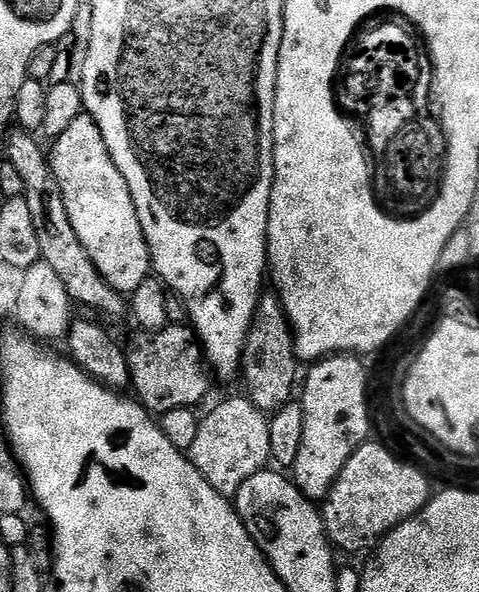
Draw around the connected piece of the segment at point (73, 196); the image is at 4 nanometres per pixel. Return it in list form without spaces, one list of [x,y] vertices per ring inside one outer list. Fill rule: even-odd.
[[[85,114],[78,116],[53,144],[54,149],[51,147],[48,152],[50,169],[84,250],[90,255],[96,270],[116,291],[123,294],[134,292],[152,272],[148,242],[144,230],[140,230],[140,218],[136,218],[136,206],[128,184],[120,170],[116,170],[116,162],[112,162],[112,154],[108,154],[108,146],[104,146],[96,122]]]

